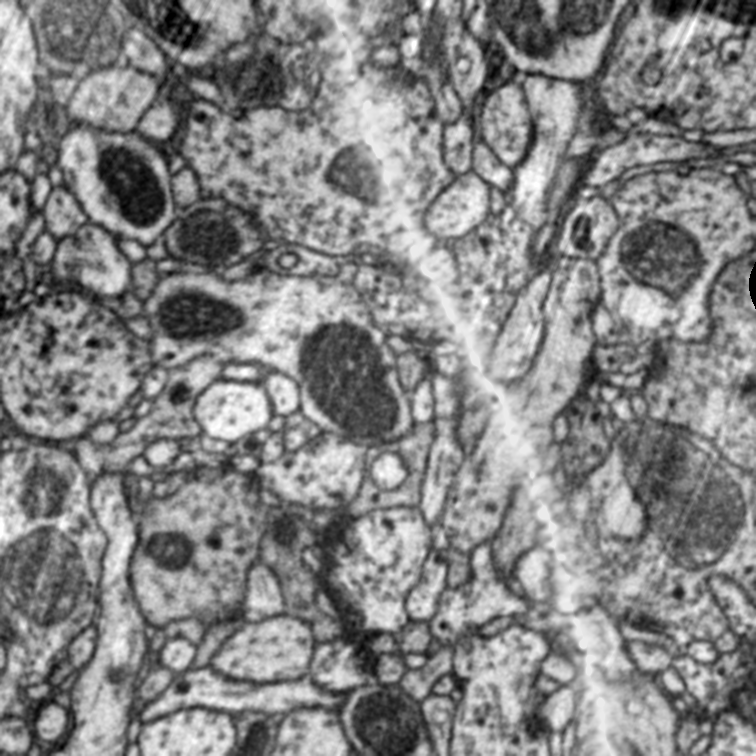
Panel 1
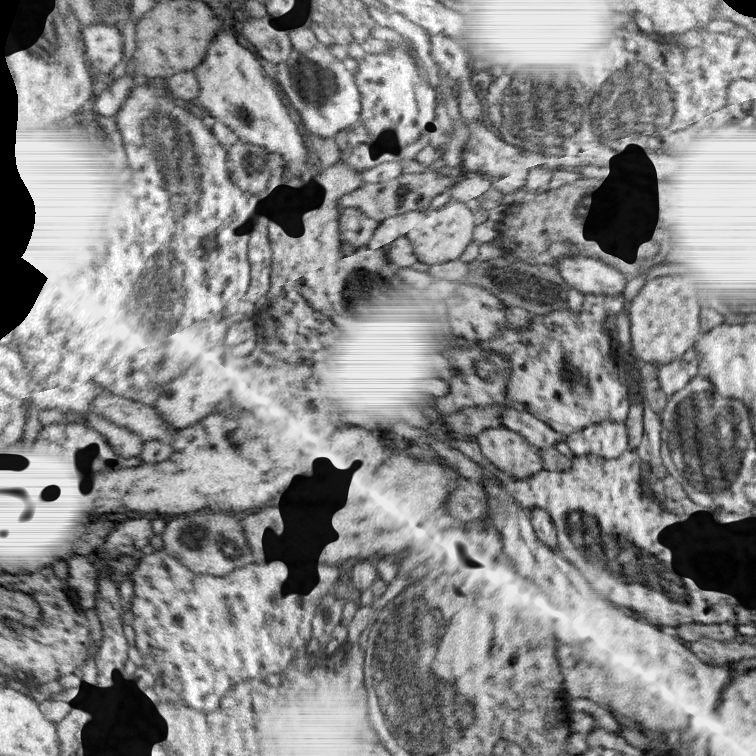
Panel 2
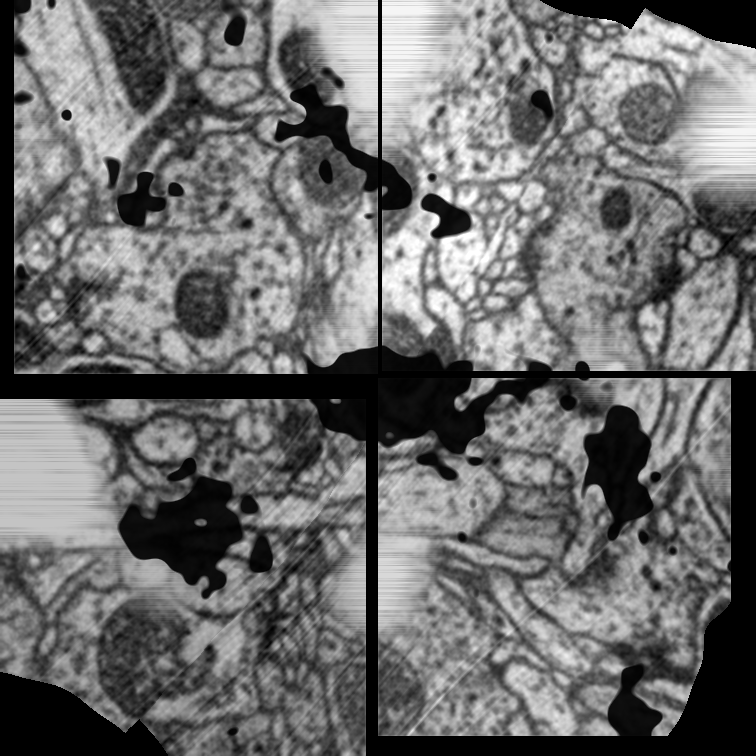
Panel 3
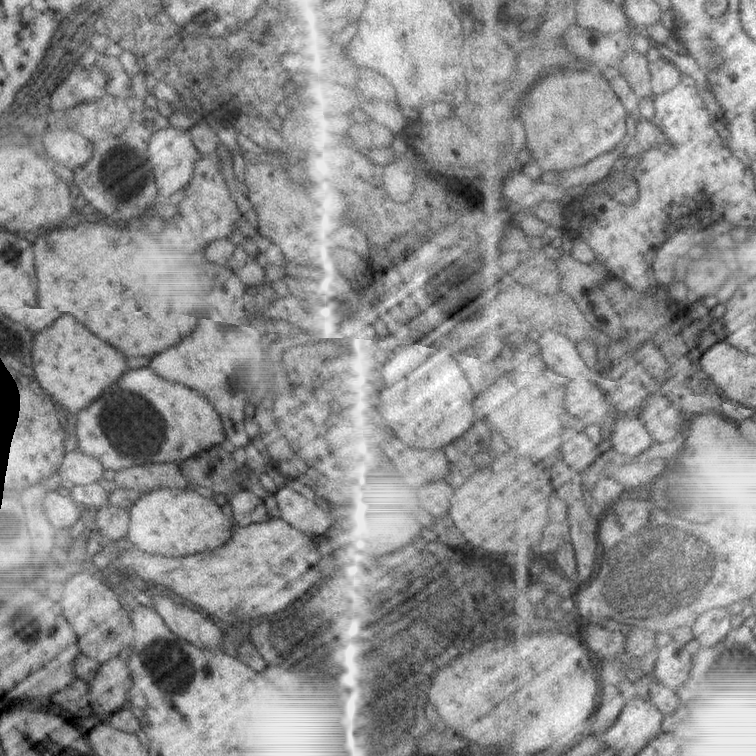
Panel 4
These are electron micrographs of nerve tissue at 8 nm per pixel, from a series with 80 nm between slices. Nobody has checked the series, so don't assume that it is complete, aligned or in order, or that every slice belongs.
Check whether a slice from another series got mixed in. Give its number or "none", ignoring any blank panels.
4

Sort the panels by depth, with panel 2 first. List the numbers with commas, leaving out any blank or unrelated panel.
2, 1, 3

